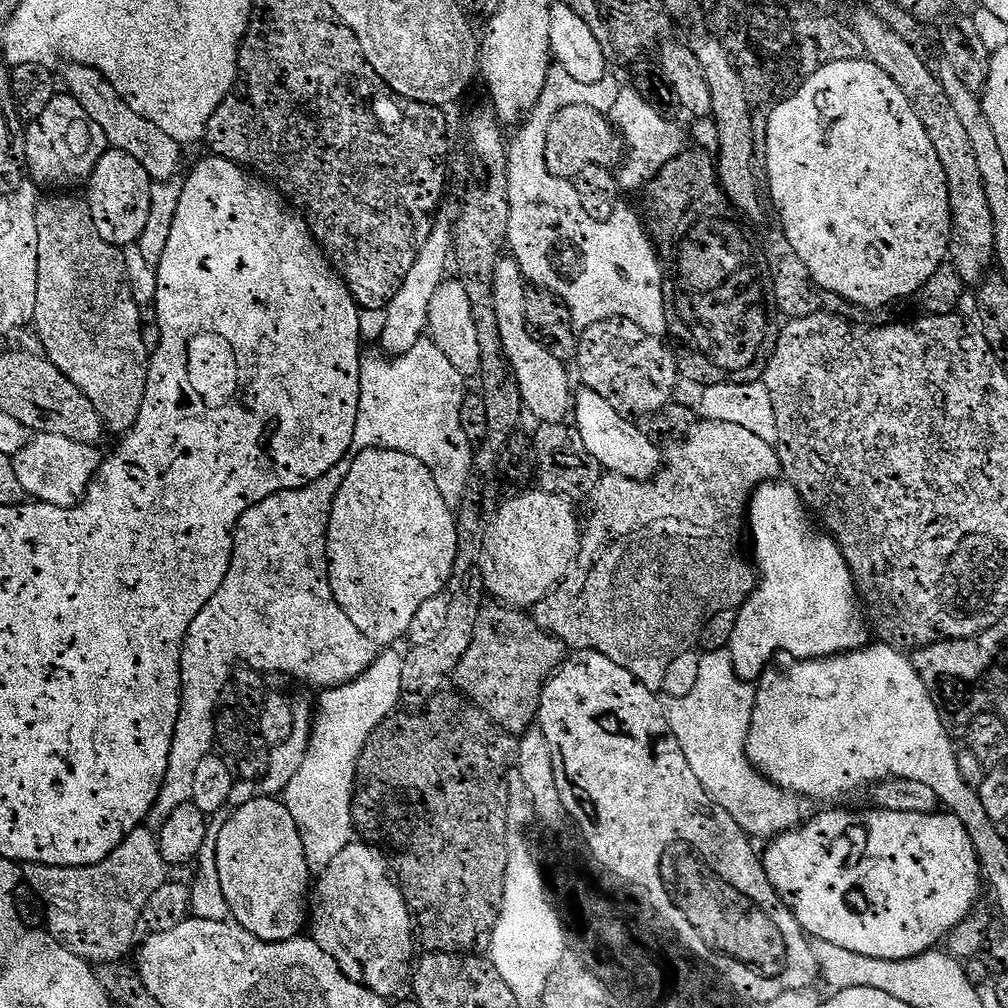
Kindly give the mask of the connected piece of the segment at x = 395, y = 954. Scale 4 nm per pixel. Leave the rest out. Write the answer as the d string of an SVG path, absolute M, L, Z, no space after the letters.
M353 842L341 847L336 854L329 862L328 869L320 876L320 905L317 908L315 905L310 912L311 939L315 940L318 946L322 946L326 954L334 957L340 969L350 979L365 984L374 994L392 998L404 983L404 987L409 983L414 972L414 961L417 959L416 940L412 937L414 912L410 907L409 897L404 897L405 889L392 881L394 868L393 865L392 868L388 865L389 857L383 847L375 848L372 844Z

